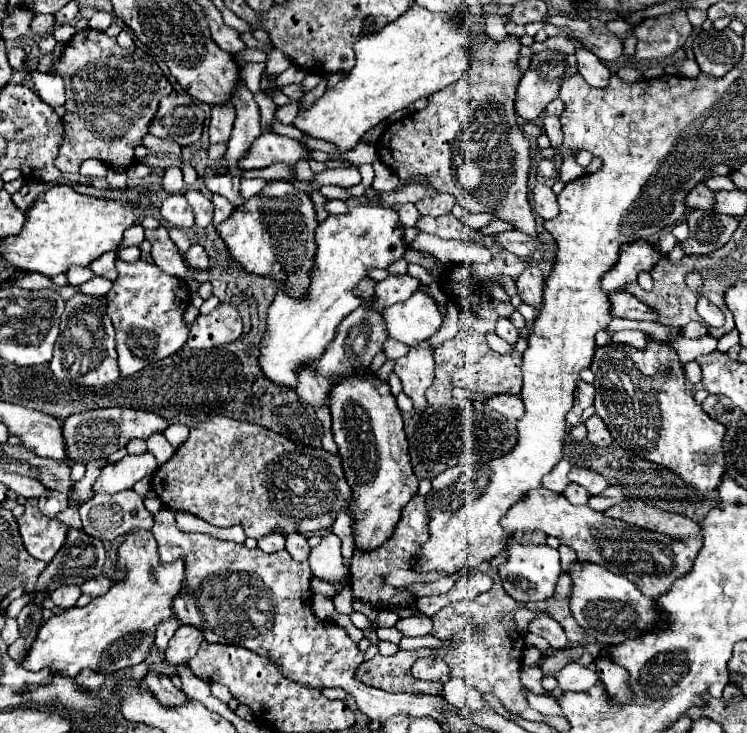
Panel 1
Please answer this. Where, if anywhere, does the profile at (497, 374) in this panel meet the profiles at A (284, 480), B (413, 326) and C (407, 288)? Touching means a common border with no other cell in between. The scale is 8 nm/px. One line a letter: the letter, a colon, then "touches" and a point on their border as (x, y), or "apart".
A: apart
B: apart
C: apart

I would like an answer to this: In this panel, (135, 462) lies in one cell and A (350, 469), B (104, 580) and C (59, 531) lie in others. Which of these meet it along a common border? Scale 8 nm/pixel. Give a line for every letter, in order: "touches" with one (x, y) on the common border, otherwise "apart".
A: apart
B: apart
C: apart

